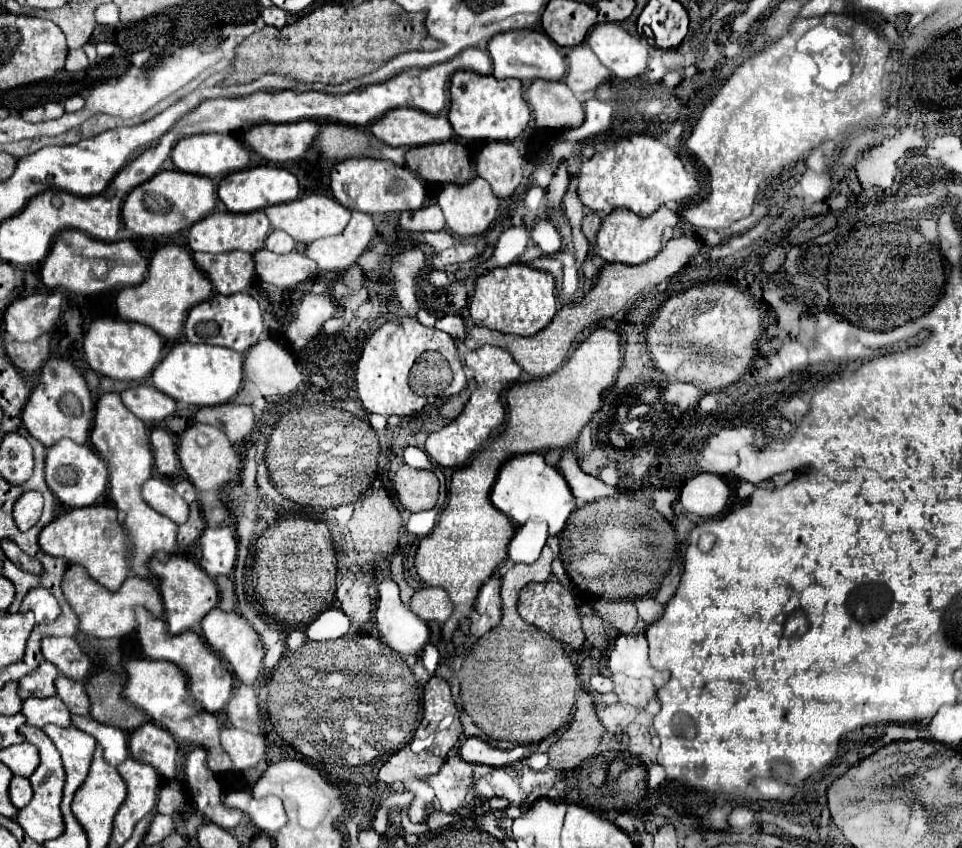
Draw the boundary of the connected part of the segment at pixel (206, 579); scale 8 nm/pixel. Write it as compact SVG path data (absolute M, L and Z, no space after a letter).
M173 553L167 555L167 561L159 561L157 557L149 559L149 571L159 579L159 589L161 589L161 597L163 597L163 605L165 605L165 621L167 621L167 629L169 633L177 635L183 633L191 627L195 627L197 623L201 623L201 619L217 605L219 601L219 591L215 581L191 559Z

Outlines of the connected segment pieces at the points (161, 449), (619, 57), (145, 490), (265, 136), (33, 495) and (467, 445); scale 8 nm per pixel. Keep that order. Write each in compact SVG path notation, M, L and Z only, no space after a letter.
M153 429L151 431L151 449L155 459L155 469L161 475L171 475L177 469L177 453L175 453L175 441L165 429Z
M601 23L587 37L589 47L619 79L631 79L647 69L649 43L627 33L617 23Z
M159 477L147 479L147 483L141 487L141 497L145 499L145 503L149 503L151 509L169 517L177 525L183 525L189 517L185 499L181 499L181 495L177 495L175 489Z
M301 121L289 125L257 125L245 133L245 143L269 161L283 163L299 159L319 135L317 121Z
M25 491L13 505L13 517L21 531L31 529L41 517L43 495L39 491Z
M483 345L475 351L465 351L465 365L475 371L477 389L471 393L471 399L455 421L431 433L425 441L427 455L441 467L461 467L475 451L481 449L481 443L489 437L489 433L505 421L505 409L499 397L503 387L515 383L521 375L521 367L515 363L511 353L495 345Z

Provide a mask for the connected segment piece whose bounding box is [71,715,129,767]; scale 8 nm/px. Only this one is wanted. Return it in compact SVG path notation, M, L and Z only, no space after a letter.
M71 715L71 723L77 729L95 737L95 741L103 747L103 757L109 765L117 767L117 763L121 763L121 759L129 757L127 737L121 729L97 723L91 715L87 715L87 717L85 715Z

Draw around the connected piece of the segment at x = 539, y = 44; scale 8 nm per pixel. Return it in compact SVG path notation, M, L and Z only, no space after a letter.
M517 29L517 31L503 31L497 33L489 41L489 55L495 65L493 77L507 79L515 77L521 81L533 81L533 79L549 79L549 81L561 81L565 77L567 65L563 55L559 53L559 47L549 39L547 33L533 31L533 29Z

